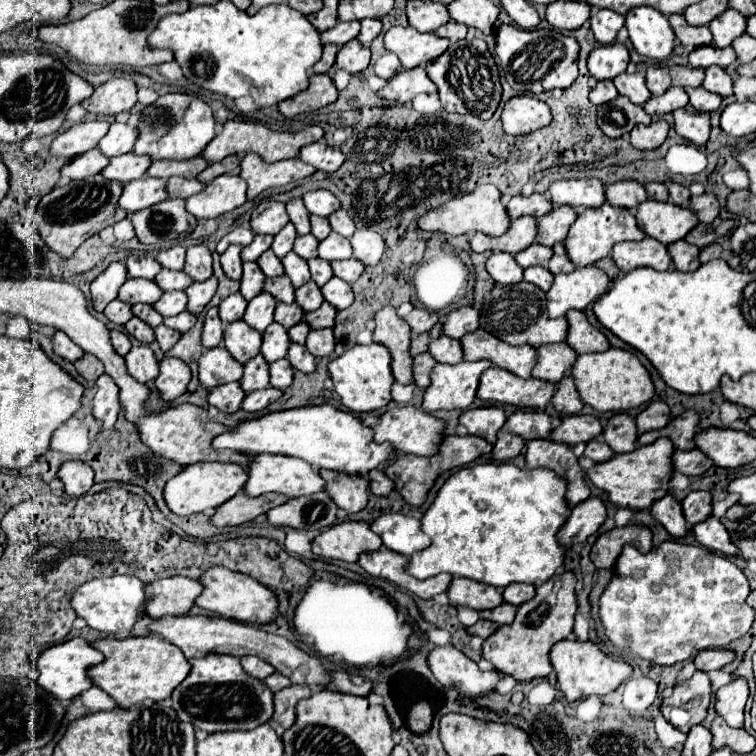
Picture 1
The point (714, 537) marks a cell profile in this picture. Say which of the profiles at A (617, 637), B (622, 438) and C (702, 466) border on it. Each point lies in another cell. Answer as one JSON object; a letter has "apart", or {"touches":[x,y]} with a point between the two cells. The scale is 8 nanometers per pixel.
{"A":{"touches":[715,551]},"B":"apart","C":"apart"}

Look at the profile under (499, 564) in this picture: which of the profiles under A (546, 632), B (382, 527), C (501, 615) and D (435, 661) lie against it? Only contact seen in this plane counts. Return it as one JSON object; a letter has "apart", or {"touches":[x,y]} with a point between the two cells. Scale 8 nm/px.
{"A":{"touches":[545,581]},"B":{"touches":[426,535]},"C":"apart","D":"apart"}

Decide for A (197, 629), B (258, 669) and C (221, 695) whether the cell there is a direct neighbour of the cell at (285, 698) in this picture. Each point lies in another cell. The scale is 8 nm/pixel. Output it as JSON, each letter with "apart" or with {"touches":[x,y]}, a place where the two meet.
{"A":{"touches":[303,685]},"B":"apart","C":{"touches":[273,707]}}

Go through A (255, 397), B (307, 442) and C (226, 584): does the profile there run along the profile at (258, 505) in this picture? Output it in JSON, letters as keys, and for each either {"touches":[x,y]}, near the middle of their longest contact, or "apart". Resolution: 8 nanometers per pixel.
{"A":"apart","B":"apart","C":"apart"}

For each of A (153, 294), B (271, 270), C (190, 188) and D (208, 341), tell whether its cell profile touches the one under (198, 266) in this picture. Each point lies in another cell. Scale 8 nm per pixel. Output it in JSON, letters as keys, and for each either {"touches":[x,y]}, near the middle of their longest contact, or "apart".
{"A":"apart","B":"apart","C":"apart","D":"apart"}

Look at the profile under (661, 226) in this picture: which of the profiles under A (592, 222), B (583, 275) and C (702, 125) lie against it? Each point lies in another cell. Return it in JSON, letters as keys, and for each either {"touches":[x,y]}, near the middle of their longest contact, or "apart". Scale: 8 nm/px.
{"A":{"touches":[637,225]},"B":"apart","C":"apart"}

